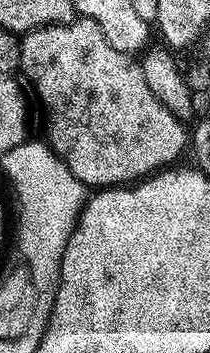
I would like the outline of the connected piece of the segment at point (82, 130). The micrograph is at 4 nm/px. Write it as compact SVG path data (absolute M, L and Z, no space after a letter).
M77 17L69 23L52 23L49 27L35 27L32 31L23 32L20 40L20 71L32 82L37 97L45 103L44 111L48 114L48 136L46 136L48 146L68 166L70 173L74 173L74 177L78 177L78 181L84 183L85 188L107 189L135 184L161 169L171 168L175 164L172 162L189 146L190 135L187 130L184 132L185 124L174 117L174 113L170 113L170 109L166 109L166 105L162 105L162 101L158 101L154 93L150 93L150 85L146 85L146 77L142 73L139 62L129 52L114 49L114 45L106 41L102 29L98 29L94 21Z

